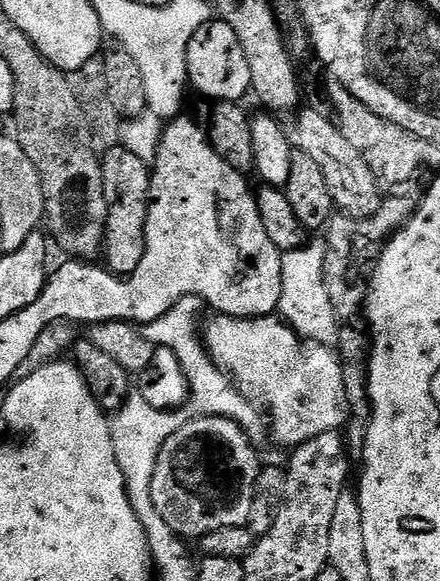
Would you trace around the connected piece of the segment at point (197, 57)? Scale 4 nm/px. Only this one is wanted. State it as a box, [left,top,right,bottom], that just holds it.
[187,21,249,103]

